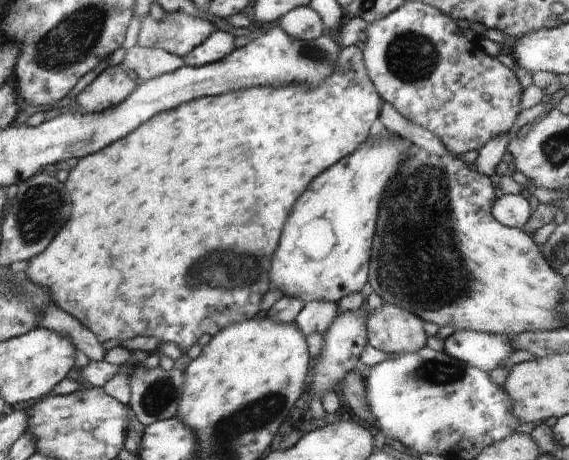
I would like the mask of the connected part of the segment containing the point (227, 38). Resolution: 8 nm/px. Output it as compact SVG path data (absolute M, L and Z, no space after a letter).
M216 30L212 32L202 44L192 48L183 57L184 64L190 67L202 67L208 64L218 63L236 49L235 36L230 32Z

